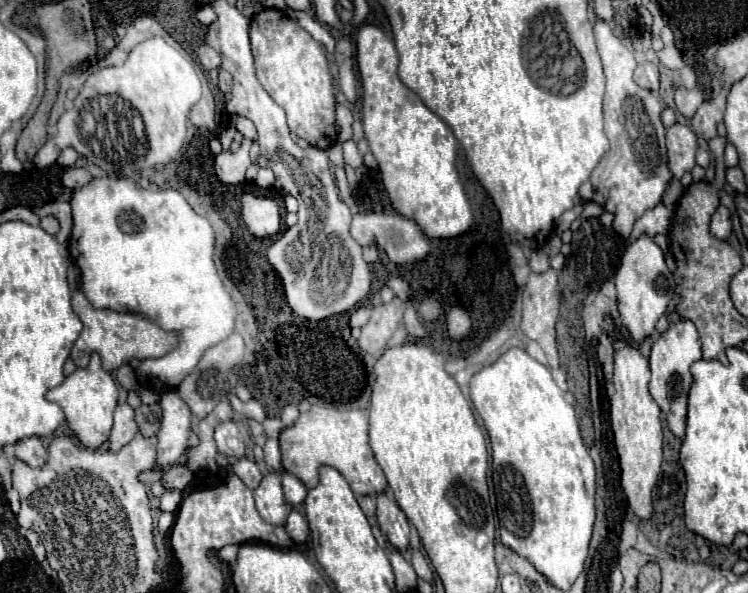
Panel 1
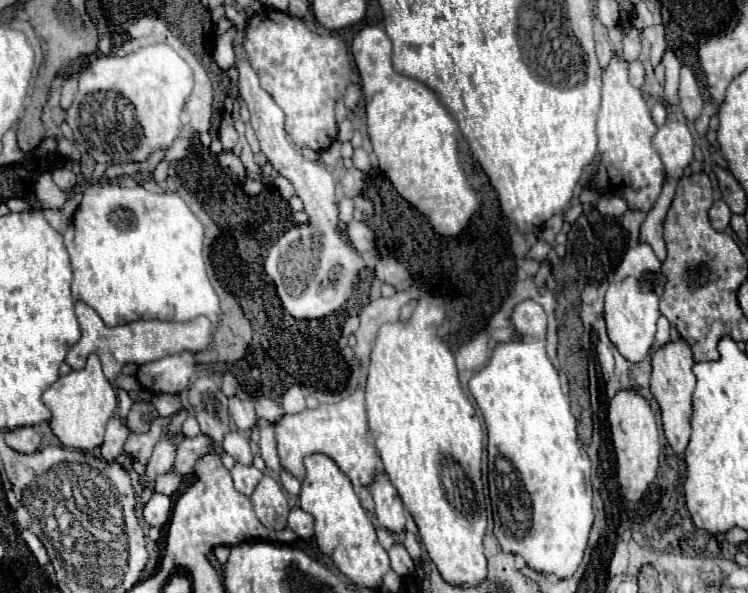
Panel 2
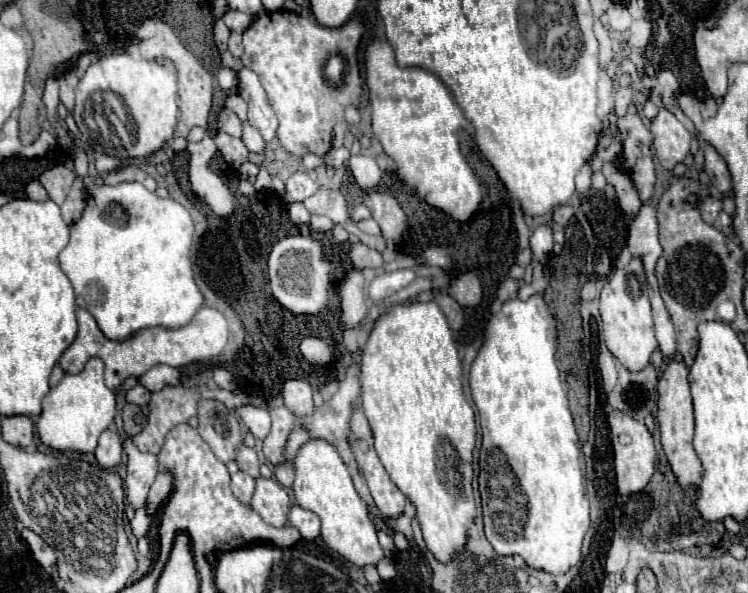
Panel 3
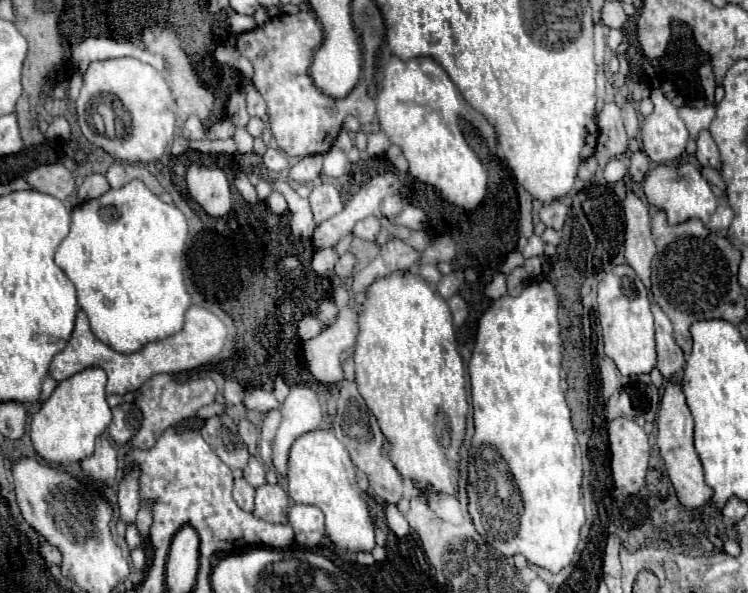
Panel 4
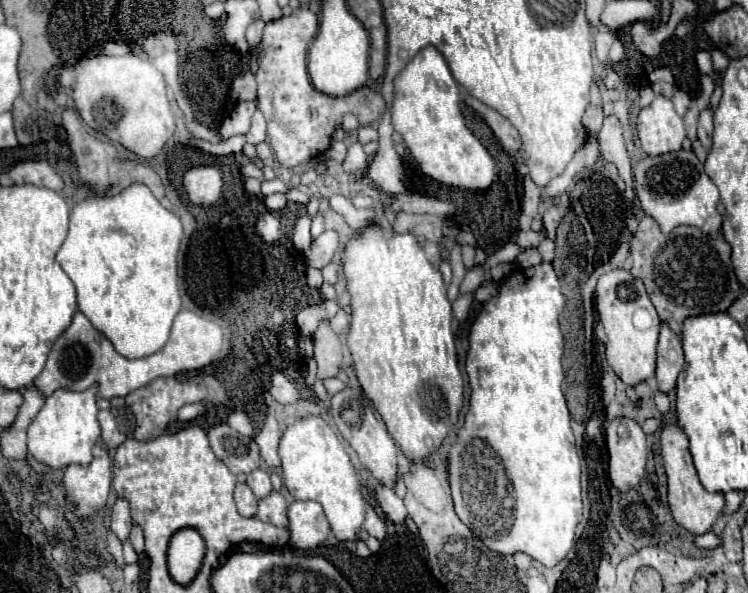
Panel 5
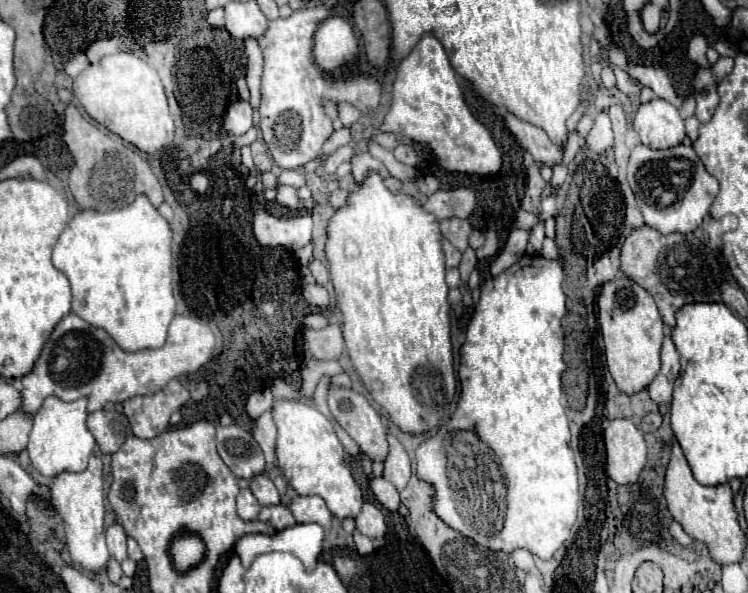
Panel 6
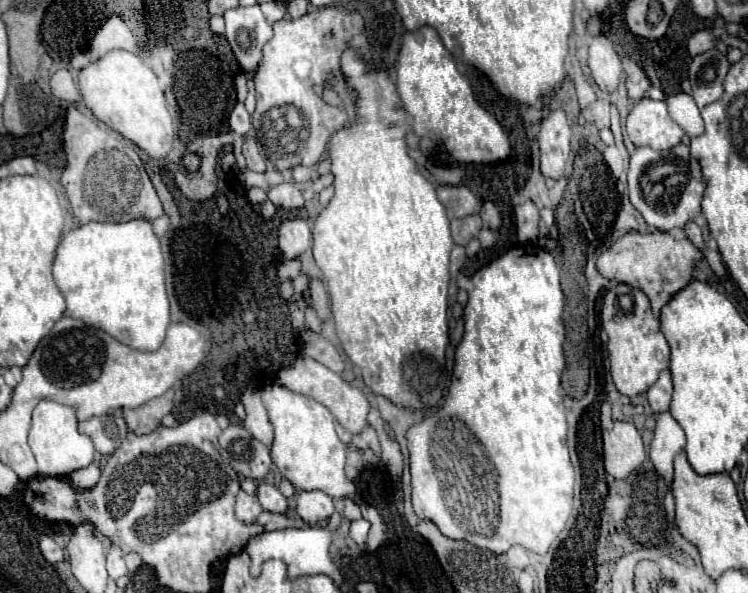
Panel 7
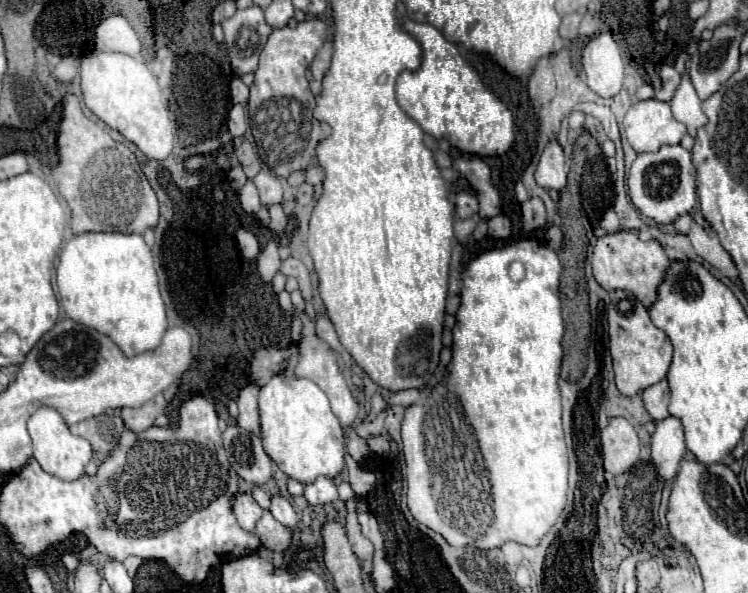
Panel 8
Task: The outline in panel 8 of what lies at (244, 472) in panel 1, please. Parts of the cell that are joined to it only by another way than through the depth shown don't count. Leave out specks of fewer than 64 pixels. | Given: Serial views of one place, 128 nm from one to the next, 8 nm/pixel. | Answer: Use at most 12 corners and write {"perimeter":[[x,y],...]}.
{"perimeter":[[252,494],[234,498],[234,514],[244,530],[252,532],[262,508]]}

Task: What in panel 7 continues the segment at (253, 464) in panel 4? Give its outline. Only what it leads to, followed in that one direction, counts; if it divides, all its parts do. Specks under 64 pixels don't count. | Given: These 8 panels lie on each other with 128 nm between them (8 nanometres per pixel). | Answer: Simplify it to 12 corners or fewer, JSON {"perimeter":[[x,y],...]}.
{"perimeter":[[258,484],[258,500],[268,512],[286,514],[286,498],[274,484]]}

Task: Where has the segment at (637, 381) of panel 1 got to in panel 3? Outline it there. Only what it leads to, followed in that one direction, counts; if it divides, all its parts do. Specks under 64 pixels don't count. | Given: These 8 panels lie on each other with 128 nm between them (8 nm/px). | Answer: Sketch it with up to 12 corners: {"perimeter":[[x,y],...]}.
{"perimeter":[[608,418],[620,494],[644,490],[656,448],[644,422]]}

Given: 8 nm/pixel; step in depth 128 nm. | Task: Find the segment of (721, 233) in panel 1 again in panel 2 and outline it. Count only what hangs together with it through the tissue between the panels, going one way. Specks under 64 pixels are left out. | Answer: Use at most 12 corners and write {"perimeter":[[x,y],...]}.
{"perimeter":[[724,200],[712,204],[708,216],[716,230],[724,230],[732,212]]}

